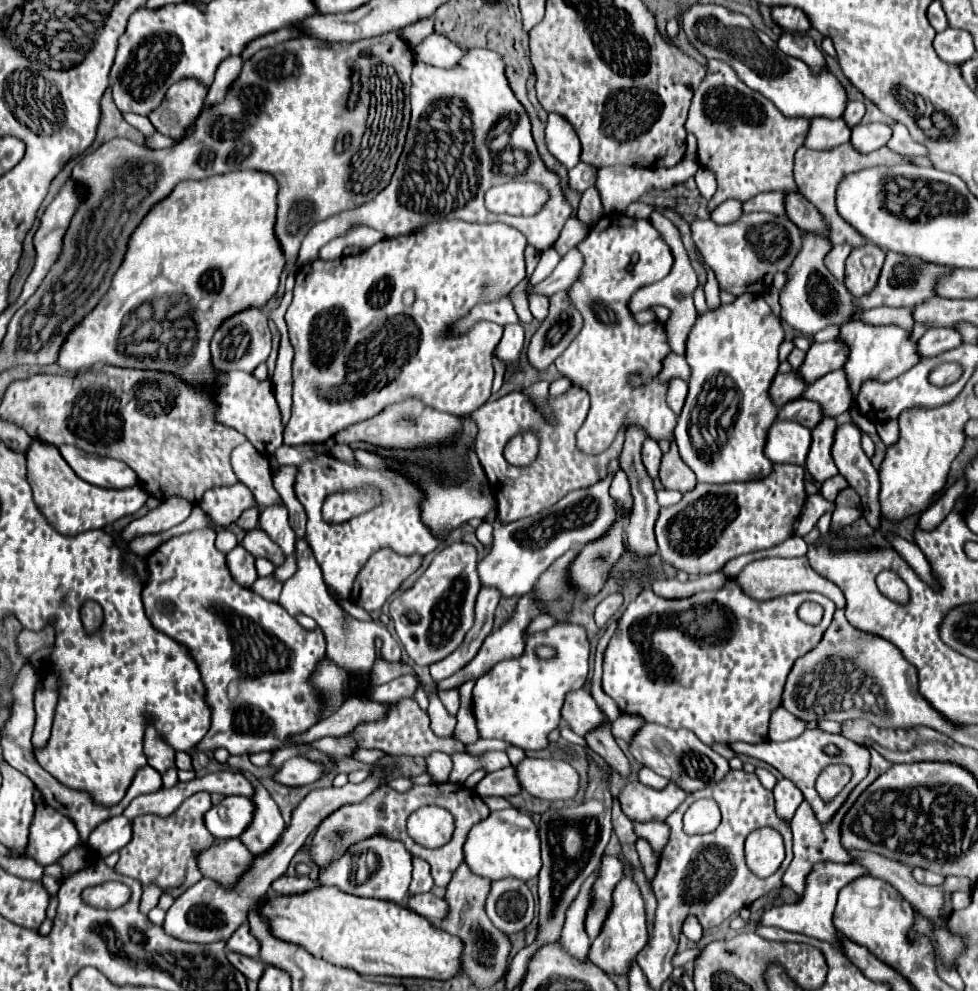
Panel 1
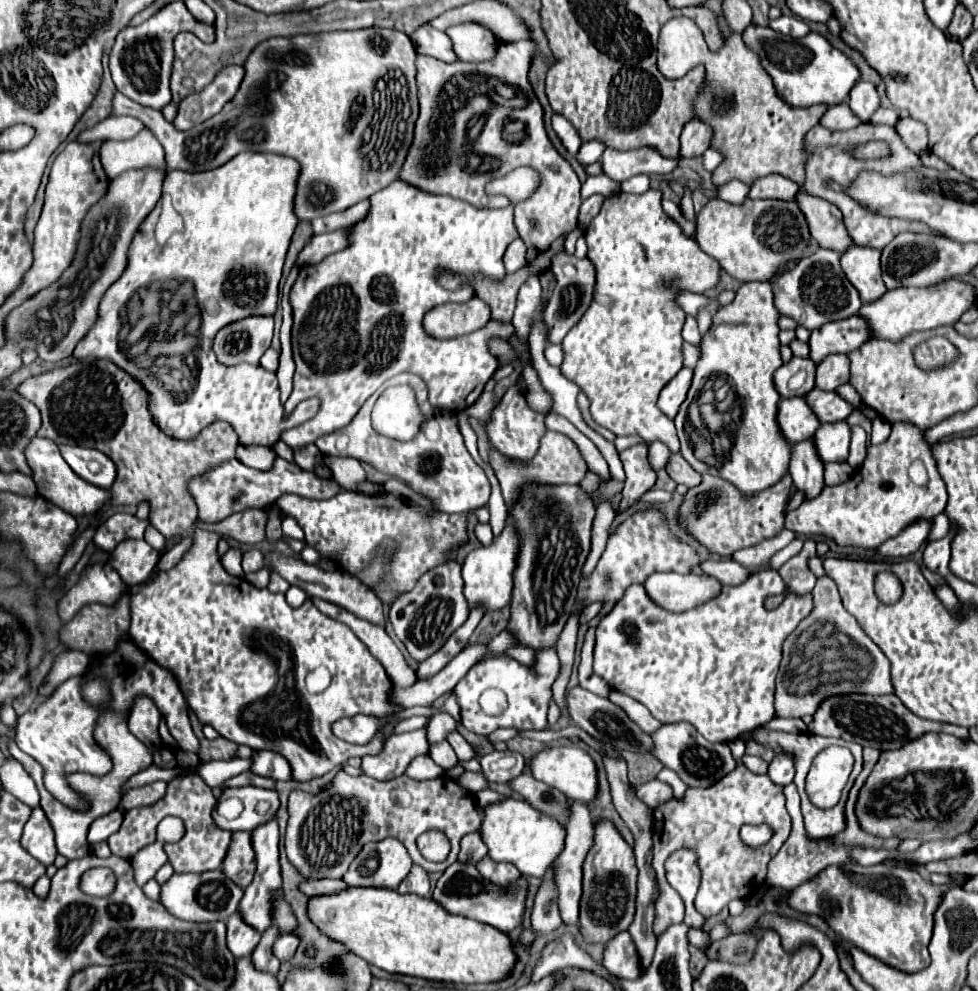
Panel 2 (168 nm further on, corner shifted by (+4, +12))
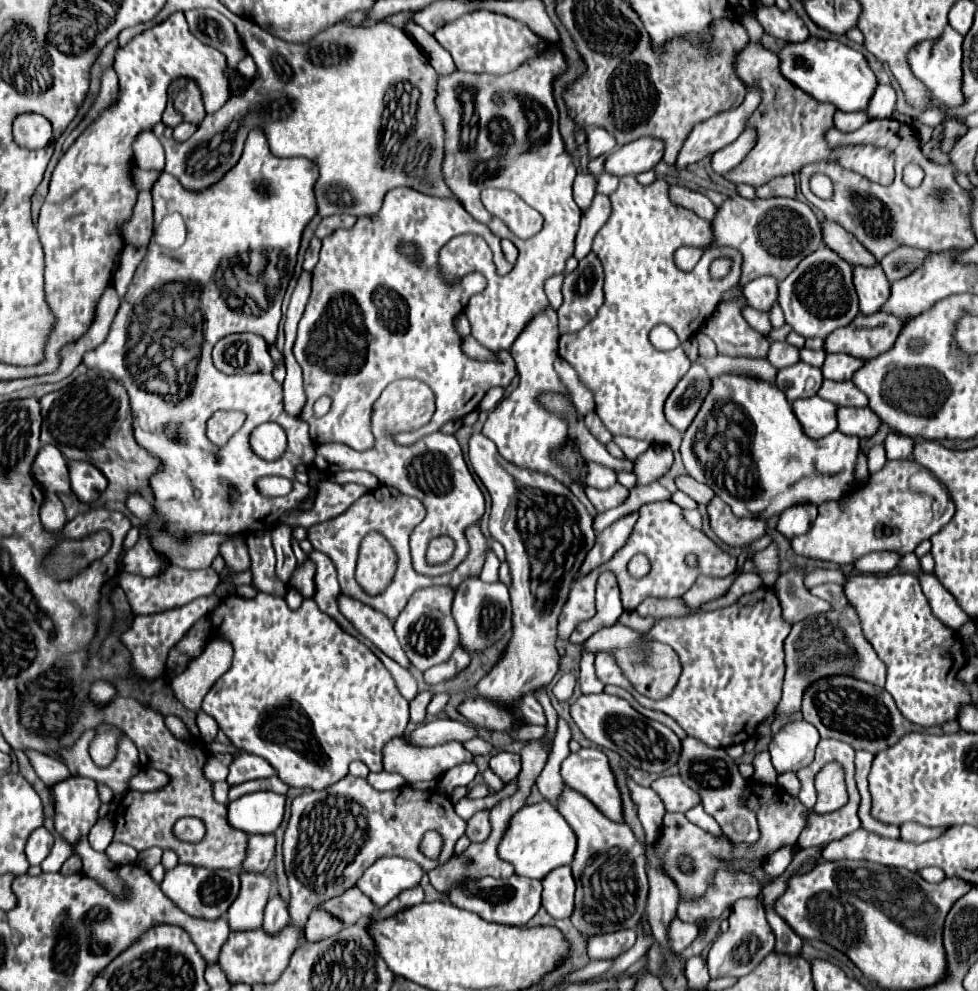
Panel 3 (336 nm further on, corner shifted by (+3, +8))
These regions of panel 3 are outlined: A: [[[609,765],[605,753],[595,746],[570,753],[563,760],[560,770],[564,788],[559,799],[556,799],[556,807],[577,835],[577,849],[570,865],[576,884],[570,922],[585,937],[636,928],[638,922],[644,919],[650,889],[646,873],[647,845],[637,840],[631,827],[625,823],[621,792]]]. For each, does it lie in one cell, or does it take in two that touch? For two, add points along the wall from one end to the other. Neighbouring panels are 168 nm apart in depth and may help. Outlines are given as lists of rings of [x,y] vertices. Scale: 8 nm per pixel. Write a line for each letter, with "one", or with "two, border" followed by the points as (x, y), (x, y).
A: two, border (564, 785), (568, 785), (582, 793), (609, 819), (624, 823)

